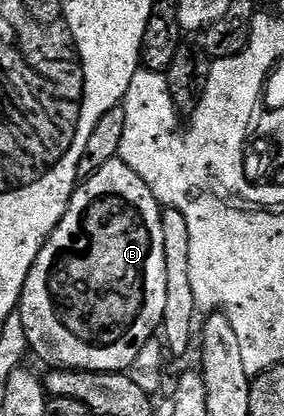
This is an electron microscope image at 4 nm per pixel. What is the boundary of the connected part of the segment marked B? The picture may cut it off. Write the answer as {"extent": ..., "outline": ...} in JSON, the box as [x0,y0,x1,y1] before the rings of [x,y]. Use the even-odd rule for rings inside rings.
{"extent":[18,157,166,372],"outline":[[[117,157],[111,159],[98,173],[83,180],[72,193],[66,213],[62,221],[52,230],[52,236],[44,242],[44,247],[38,253],[30,273],[26,277],[26,285],[20,294],[18,314],[22,317],[22,329],[26,329],[28,346],[33,356],[37,355],[52,369],[67,369],[69,371],[119,371],[127,372],[134,365],[134,357],[142,353],[142,349],[161,330],[166,309],[166,249],[162,249],[162,217],[160,202],[146,185],[142,175],[127,161]]]}

